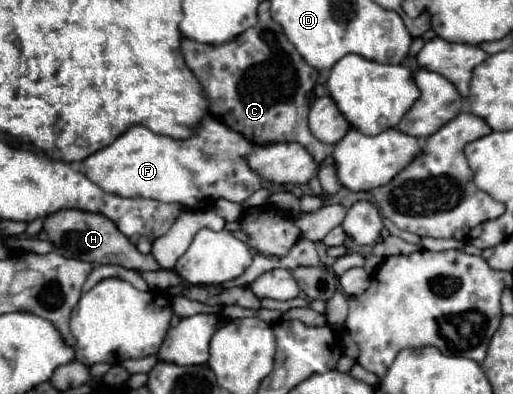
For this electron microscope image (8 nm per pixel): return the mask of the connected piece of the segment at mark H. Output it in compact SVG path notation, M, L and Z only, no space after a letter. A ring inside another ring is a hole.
M63 209L63 211L57 211L45 219L43 231L47 233L55 251L65 257L81 259L81 261L87 261L93 265L115 263L115 265L121 265L121 267L127 267L133 271L159 271L159 269L163 269L163 267L159 267L159 263L155 261L153 255L141 255L137 251L137 247L131 243L131 239L127 239L123 233L119 233L119 229L113 225L113 221L109 221L105 215L99 215L99 213ZM67 235L69 235L69 249L67 249Z

